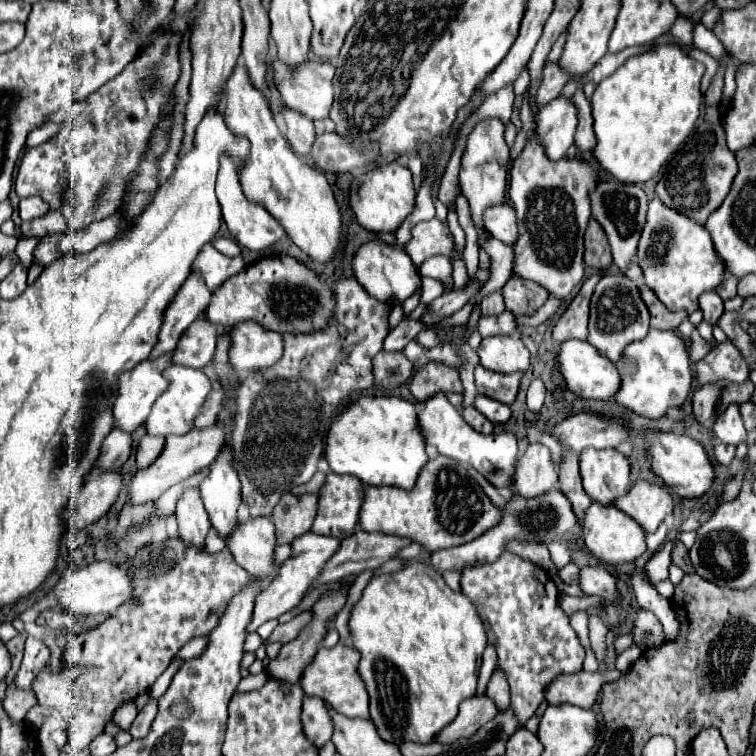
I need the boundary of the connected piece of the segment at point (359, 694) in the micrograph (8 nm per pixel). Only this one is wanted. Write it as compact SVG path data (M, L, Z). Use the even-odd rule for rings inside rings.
M334 645L330 649L322 647L314 655L314 661L304 669L300 687L304 695L318 697L326 701L334 711L346 715L346 717L368 717L368 693L364 687L364 681L358 675L358 651L348 645Z

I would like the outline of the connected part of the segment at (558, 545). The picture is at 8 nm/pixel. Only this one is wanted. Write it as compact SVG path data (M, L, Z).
M564 541L550 543L548 549L550 549L550 559L552 559L556 569L562 569L562 567L566 567L570 563L570 553L568 553L568 547L566 547Z

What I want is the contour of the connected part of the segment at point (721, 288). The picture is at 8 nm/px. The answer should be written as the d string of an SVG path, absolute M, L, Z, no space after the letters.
M726 277L714 291L726 301L726 299L736 297L736 285L738 285L738 279L734 279L734 277Z

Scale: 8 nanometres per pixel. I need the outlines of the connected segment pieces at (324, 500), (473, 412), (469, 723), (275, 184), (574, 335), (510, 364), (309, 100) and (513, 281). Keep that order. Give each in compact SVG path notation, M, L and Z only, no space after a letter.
M328 473L326 479L328 481L324 483L324 487L318 493L318 513L316 513L312 531L318 535L330 535L336 539L344 539L350 533L354 533L354 529L356 529L358 511L360 511L362 499L364 499L364 485L358 477L350 477L350 475Z
M466 407L466 409L462 409L462 417L464 417L464 421L470 425L470 427L474 427L478 433L482 433L482 435L490 435L492 431L494 431L494 425L478 411L478 409L474 409L474 407Z
M486 693L464 699L460 703L458 717L450 725L446 725L446 729L442 729L442 733L438 733L436 741L452 743L452 739L456 741L460 737L470 737L482 725L486 725L486 721L494 719L496 713L498 713L498 709L492 705L492 701L490 701L490 697Z
M238 65L226 83L226 125L234 135L244 135L252 143L248 163L238 171L240 185L248 201L266 207L284 227L286 235L318 265L328 263L340 243L340 209L326 175L298 157L286 137L278 131L266 97L250 85L244 65Z
M594 273L590 275L580 293L572 299L572 303L568 305L568 309L560 315L560 319L554 325L554 343L560 345L568 339L586 339L588 337L588 305L590 305L590 295L596 287L596 283L600 281L600 275Z
M486 337L482 339L476 353L480 357L480 365L496 373L526 371L530 365L530 353L520 337Z
M272 61L272 69L274 69L274 83L280 89L282 103L286 107L298 109L302 115L306 115L312 121L330 117L330 105L334 95L334 67L330 63L308 61L306 65L302 65L302 69L292 71L290 67L286 69L286 65L280 61Z
M510 277L508 283L502 287L506 309L510 309L514 315L534 315L548 299L550 293L542 289L542 285L530 283L522 277Z

